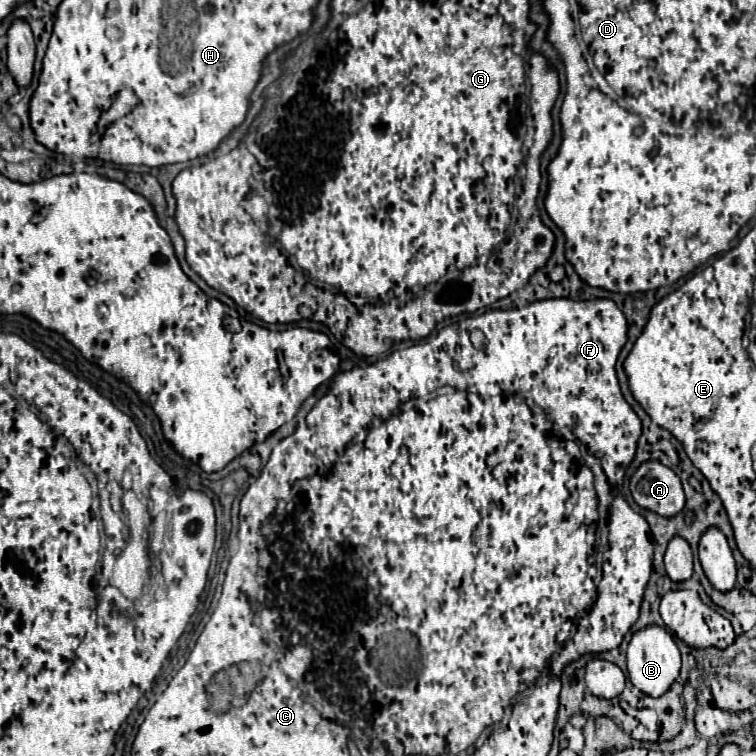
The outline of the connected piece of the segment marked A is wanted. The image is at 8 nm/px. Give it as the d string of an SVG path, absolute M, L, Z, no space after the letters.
M660 461L642 463L630 479L634 501L662 517L674 517L684 507L684 491L678 475Z

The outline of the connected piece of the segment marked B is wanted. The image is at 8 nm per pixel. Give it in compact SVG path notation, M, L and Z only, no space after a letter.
M646 625L638 629L628 643L628 675L634 687L640 691L658 697L670 689L680 671L680 651L674 637L660 625Z

